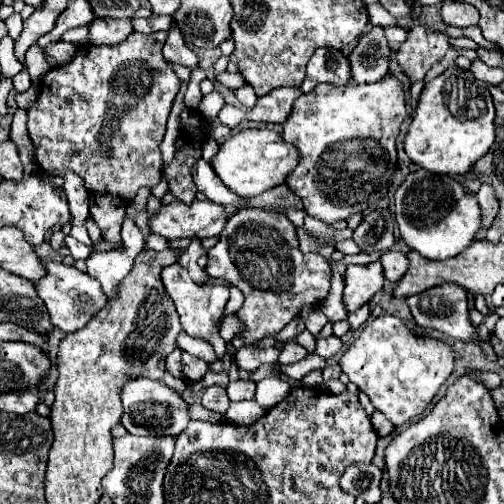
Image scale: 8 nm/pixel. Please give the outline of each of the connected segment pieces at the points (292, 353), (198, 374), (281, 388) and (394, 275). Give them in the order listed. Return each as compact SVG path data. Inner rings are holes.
M289 342L283 352L279 354L279 364L291 364L291 362L297 362L301 358L307 356L307 350L303 346L299 346L297 342Z
M183 354L183 376L185 376L187 390L191 390L189 388L191 382L203 380L205 372L207 372L207 362L205 360L199 360L199 358L191 356L191 354Z
M271 376L271 378L263 378L257 382L257 394L255 394L255 400L265 408L273 408L275 404L279 404L281 400L285 400L285 396L289 394L291 386L277 378L277 376Z
M383 252L381 254L381 264L383 264L383 272L385 278L391 282L399 282L401 276L407 272L409 268L409 260L405 252Z

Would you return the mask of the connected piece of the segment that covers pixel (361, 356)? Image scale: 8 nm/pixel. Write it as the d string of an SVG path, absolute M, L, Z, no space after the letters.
M377 316L343 352L339 364L347 378L371 398L375 408L395 426L401 426L431 406L435 394L453 372L453 360L449 344L413 336L397 316Z

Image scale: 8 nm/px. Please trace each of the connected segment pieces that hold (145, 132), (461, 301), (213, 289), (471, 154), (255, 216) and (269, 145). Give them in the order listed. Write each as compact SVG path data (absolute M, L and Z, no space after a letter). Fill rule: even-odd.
M133 32L131 36L127 36L127 40L123 40L121 44L115 44L115 46L81 46L79 52L73 56L73 60L69 64L61 64L53 70L49 70L43 78L43 84L41 84L41 92L39 92L39 98L35 100L35 104L29 108L29 138L33 140L33 146L35 146L35 158L37 158L37 164L41 170L73 170L77 172L83 182L85 182L85 188L87 192L107 192L107 194L113 194L113 196L119 196L121 200L127 200L131 202L137 194L137 190L141 186L157 186L159 178L161 178L161 154L159 154L159 144L165 136L165 126L167 126L167 118L169 118L169 110L171 110L171 104L179 92L179 78L177 74L173 72L173 68L169 66L169 62L163 58L163 44L167 40L167 32L153 32L153 34L139 34L139 32Z
M439 284L439 286L433 286L421 294L415 294L411 298L407 298L407 304L409 304L409 310L415 318L415 322L423 328L433 328L433 330L439 330L447 336L451 336L453 340L459 340L459 342L473 342L477 340L477 328L469 322L469 308L467 308L467 290L459 288L457 284Z
M171 264L171 266L163 268L161 280L163 280L163 284L165 284L167 294L169 294L171 300L175 302L175 310L177 310L177 314L179 314L179 318L181 318L183 330L185 330L187 334L195 336L195 338L207 340L207 342L213 346L215 354L217 354L219 358L223 358L223 356L227 354L227 348L225 348L227 342L219 336L217 324L219 324L219 320L225 316L225 304L227 304L227 300L229 300L229 290L227 290L225 286L211 286L211 284L199 286L199 284L195 284L195 282L189 278L187 270L185 270L181 264Z
M457 66L447 68L441 76L433 78L431 82L425 84L419 104L417 104L417 112L411 120L407 138L405 138L405 152L407 156L431 170L431 172L439 172L439 174L467 174L471 170L471 166L487 154L487 150L491 148L493 140L495 140L495 110L493 110L493 100L491 94L487 90L487 84L477 80L469 70L461 70Z
M243 208L227 220L219 242L207 252L205 272L227 280L245 294L245 302L237 312L247 328L241 336L245 344L255 344L279 332L305 306L321 304L331 290L333 276L327 258L317 252L303 254L299 250L297 230L285 214L259 208Z
M247 128L237 132L235 136L227 138L221 146L219 152L211 158L211 166L215 174L221 178L221 182L237 196L249 198L263 194L269 188L275 188L285 182L287 172L299 164L299 152L283 138L273 132L273 130L257 130L257 128Z

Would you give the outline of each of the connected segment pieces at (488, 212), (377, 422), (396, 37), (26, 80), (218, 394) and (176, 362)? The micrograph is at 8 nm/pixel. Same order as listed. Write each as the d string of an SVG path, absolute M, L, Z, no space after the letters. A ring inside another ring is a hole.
M481 184L479 192L477 192L477 202L481 208L481 230L487 230L491 226L491 220L495 218L495 212L499 210L493 188L489 184Z
M377 410L371 414L371 422L373 422L375 430L379 432L379 436L387 436L387 434L391 434L395 430L395 426L383 414L379 414Z
M387 26L387 28L385 28L385 36L387 36L387 40L389 40L393 46L397 46L397 44L405 42L407 30L403 30L403 28L399 28L399 26Z
M21 70L17 76L13 76L13 86L17 92L25 92L31 86L31 78L27 70Z
M209 386L205 388L203 392L203 400L201 404L213 412L219 412L219 414L225 414L227 408L229 408L229 396L225 392L225 388L221 386Z
M175 348L169 356L167 356L167 370L175 376L175 378L181 378L181 350Z

